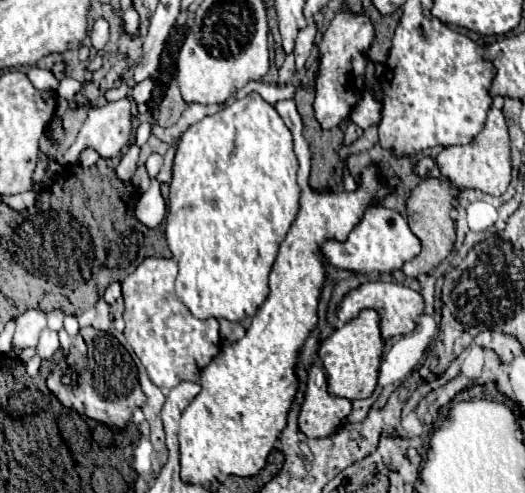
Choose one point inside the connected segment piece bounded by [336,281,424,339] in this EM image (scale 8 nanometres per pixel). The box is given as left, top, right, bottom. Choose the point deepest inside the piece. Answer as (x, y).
(398, 306)

